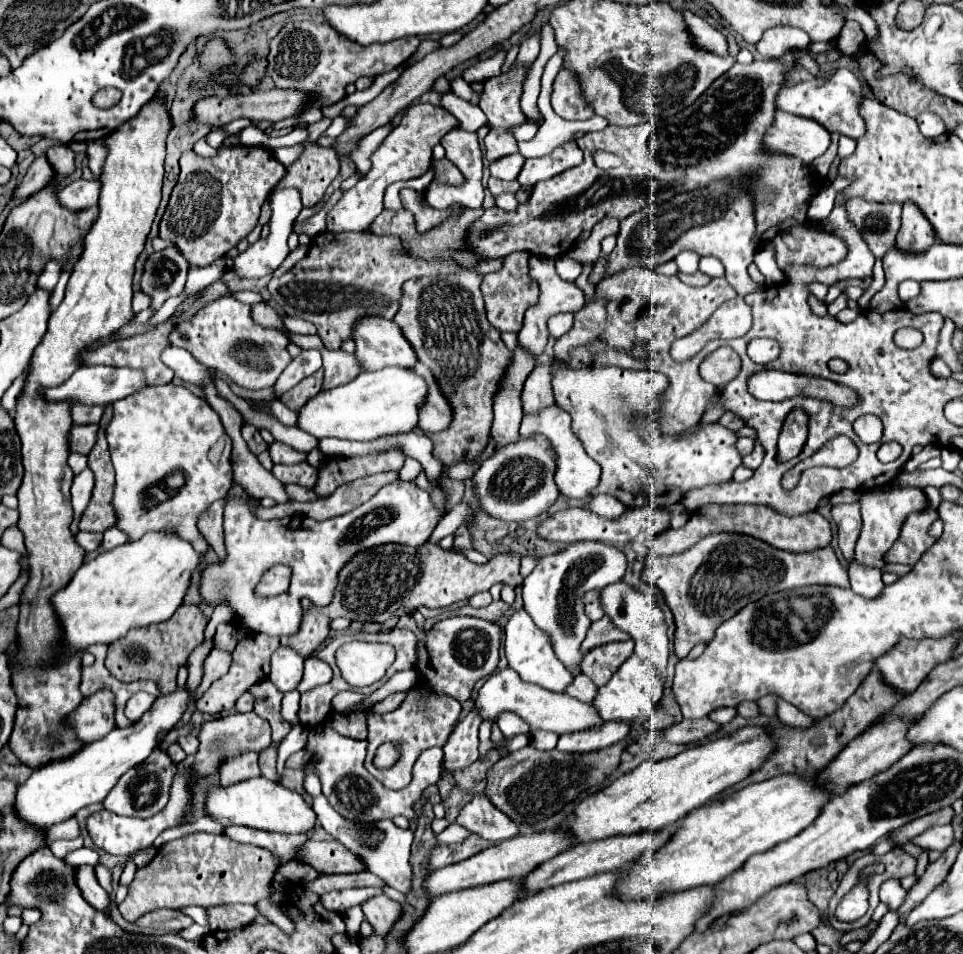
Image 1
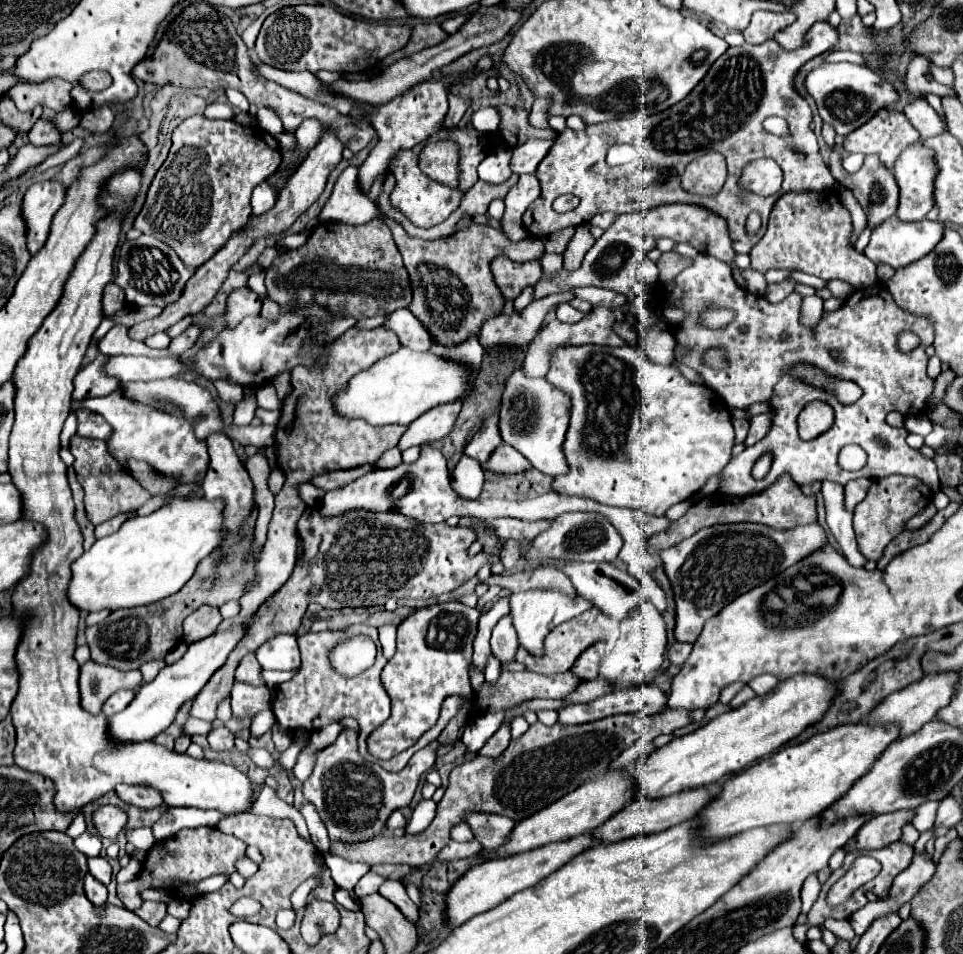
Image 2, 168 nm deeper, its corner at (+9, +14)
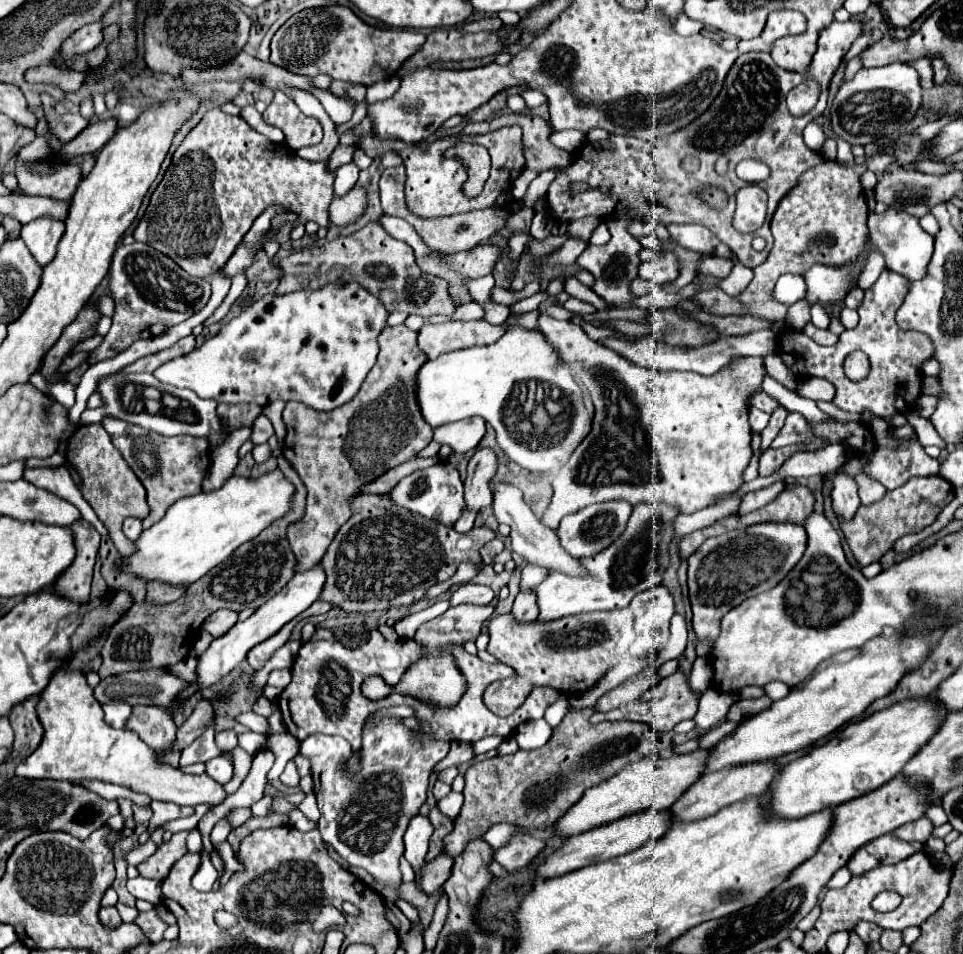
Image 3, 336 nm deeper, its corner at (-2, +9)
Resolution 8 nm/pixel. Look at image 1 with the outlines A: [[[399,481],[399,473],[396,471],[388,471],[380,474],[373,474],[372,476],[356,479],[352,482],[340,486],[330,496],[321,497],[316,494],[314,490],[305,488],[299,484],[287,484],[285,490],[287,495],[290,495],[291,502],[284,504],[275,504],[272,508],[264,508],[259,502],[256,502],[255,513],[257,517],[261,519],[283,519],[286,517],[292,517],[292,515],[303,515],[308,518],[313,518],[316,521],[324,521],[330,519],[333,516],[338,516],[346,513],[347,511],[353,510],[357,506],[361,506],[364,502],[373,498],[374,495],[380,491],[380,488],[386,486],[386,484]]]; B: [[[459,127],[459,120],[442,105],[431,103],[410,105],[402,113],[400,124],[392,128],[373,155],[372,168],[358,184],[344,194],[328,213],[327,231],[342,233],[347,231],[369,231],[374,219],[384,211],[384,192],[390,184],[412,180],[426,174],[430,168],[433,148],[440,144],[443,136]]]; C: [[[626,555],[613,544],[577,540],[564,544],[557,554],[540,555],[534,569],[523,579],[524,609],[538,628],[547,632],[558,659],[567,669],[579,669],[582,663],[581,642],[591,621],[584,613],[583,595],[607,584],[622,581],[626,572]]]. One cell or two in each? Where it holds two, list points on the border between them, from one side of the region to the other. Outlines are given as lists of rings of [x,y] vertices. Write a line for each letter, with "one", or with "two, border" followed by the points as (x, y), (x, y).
A: two, border (321, 497), (309, 501), (291, 501)
B: one
C: one

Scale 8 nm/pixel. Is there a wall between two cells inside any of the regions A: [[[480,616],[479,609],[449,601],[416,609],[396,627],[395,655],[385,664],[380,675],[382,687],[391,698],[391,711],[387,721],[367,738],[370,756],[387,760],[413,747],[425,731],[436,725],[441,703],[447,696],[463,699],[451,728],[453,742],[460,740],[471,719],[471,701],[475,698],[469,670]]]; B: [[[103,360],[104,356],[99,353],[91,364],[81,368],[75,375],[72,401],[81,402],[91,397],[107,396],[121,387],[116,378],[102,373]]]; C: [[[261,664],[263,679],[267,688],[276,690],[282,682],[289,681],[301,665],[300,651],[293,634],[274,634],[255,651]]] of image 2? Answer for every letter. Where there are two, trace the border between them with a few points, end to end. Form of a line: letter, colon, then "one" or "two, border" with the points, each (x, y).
A: one
B: one
C: two, border (298, 668), (280, 669), (262, 671)

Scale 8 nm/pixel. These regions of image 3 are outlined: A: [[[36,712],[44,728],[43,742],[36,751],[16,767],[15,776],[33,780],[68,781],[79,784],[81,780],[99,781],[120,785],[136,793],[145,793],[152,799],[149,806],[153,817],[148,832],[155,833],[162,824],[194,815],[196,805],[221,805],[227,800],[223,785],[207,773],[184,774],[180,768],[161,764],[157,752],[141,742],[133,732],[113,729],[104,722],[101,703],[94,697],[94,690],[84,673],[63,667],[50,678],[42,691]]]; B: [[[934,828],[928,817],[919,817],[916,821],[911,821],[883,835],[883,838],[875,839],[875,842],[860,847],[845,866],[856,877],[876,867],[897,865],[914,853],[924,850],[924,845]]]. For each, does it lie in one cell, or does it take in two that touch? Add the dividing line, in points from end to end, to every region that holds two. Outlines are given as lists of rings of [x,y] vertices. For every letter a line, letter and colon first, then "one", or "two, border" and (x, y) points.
A: two, border (152, 800), (171, 801), (194, 807)
B: two, border (893, 832), (895, 836), (903, 840), (919, 841), (923, 845)

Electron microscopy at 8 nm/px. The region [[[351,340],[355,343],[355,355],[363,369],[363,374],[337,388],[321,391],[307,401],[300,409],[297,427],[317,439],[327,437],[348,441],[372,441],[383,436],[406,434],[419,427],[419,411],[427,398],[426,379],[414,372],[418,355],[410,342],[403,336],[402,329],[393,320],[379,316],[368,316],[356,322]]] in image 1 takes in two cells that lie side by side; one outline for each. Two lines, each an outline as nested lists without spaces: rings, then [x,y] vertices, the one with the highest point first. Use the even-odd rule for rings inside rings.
[[[368,316],[356,322],[351,340],[355,343],[355,355],[363,371],[376,371],[387,366],[402,366],[413,369],[418,363],[418,355],[410,342],[403,336],[402,329],[393,320],[379,316]]]
[[[387,366],[376,371],[363,371],[363,374],[337,388],[321,391],[307,401],[300,409],[297,427],[304,433],[317,439],[327,437],[348,441],[372,441],[383,436],[406,434],[419,427],[419,411],[427,398],[426,379],[414,372],[414,369],[402,366]]]

